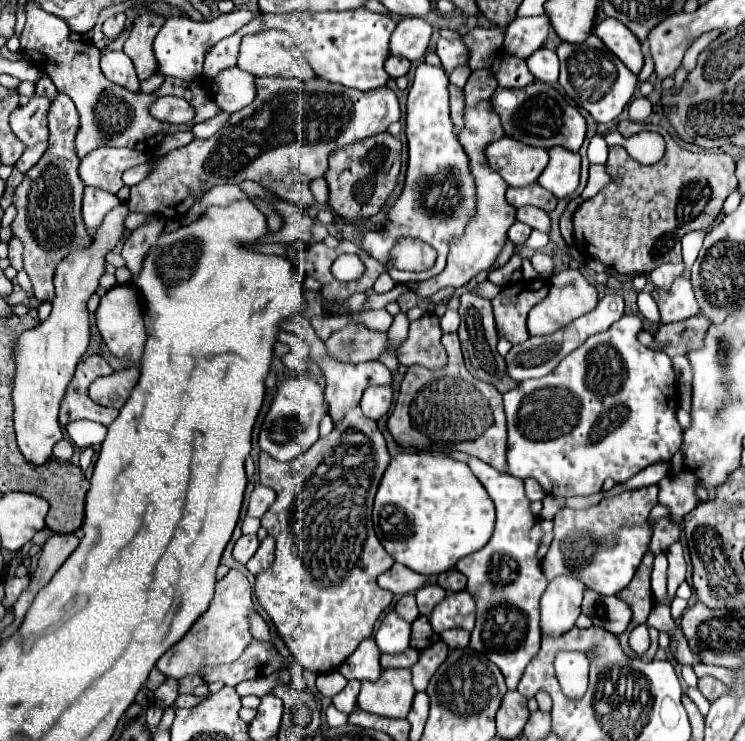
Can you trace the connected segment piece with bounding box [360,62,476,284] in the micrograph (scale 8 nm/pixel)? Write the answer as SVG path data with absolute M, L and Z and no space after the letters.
M422 62L416 70L416 82L410 88L408 102L406 102L406 138L408 138L408 170L404 180L404 190L398 196L398 200L390 206L386 214L386 224L382 230L362 230L360 232L360 248L370 254L372 258L386 262L390 248L394 246L396 238L400 236L412 236L428 242L436 252L436 264L430 270L424 272L398 272L396 268L390 268L388 274L396 284L406 284L406 280L426 280L436 274L440 274L446 266L446 254L452 238L460 238L464 234L464 222L472 218L472 210L476 210L476 186L472 182L472 174L468 170L468 156L464 154L464 148L460 148L460 142L454 132L454 124L450 120L450 106L448 106L448 76L442 68L430 66Z

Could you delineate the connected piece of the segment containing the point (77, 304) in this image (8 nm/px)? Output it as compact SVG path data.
M116 206L110 214L106 214L100 230L92 234L92 244L84 250L68 254L56 266L54 274L54 298L50 316L40 322L36 328L20 334L16 340L16 374L14 374L14 430L18 438L18 448L24 458L32 464L44 464L44 460L52 458L52 448L62 440L62 428L58 424L60 400L74 376L76 364L90 342L88 330L88 310L86 302L98 290L98 280L104 274L106 254L114 250L118 240L124 234L124 218L130 214L128 206Z

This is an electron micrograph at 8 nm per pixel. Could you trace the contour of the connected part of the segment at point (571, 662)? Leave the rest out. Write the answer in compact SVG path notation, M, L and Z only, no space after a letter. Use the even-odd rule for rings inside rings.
M560 650L554 658L556 678L566 698L582 698L588 686L588 658L578 652Z

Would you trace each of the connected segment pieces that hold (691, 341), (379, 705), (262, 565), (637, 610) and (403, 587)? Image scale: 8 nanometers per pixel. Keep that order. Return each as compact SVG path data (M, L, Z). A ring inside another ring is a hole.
M694 316L676 324L660 324L654 340L658 342L660 350L666 352L670 358L686 356L688 350L696 350L704 344L704 334L710 322L704 316Z
M384 670L376 682L362 682L358 708L376 716L406 718L416 690L410 670Z
M266 536L266 538L260 542L260 548L256 550L256 554L248 560L246 568L248 568L252 574L260 574L262 570L268 570L272 562L274 562L274 538L272 538L272 536Z
M646 552L644 560L640 564L640 568L636 570L630 586L626 586L618 598L624 600L630 608L632 608L632 622L628 624L628 630L620 636L616 636L620 640L620 646L624 650L624 654L628 654L630 658L634 656L634 652L628 646L628 634L632 632L632 628L636 628L638 624L644 624L648 620L648 614L654 606L654 594L650 588L650 574L652 574L652 562L654 562L654 554Z
M394 564L390 570L386 570L384 574L378 576L378 586L384 590L390 590L392 594L408 594L408 592L416 592L418 588L422 588L426 584L428 576L418 574L408 570L402 564Z

